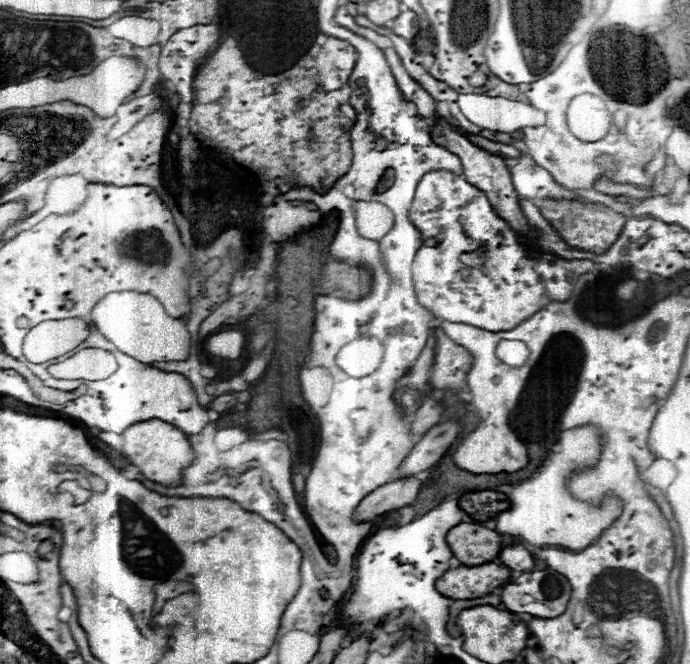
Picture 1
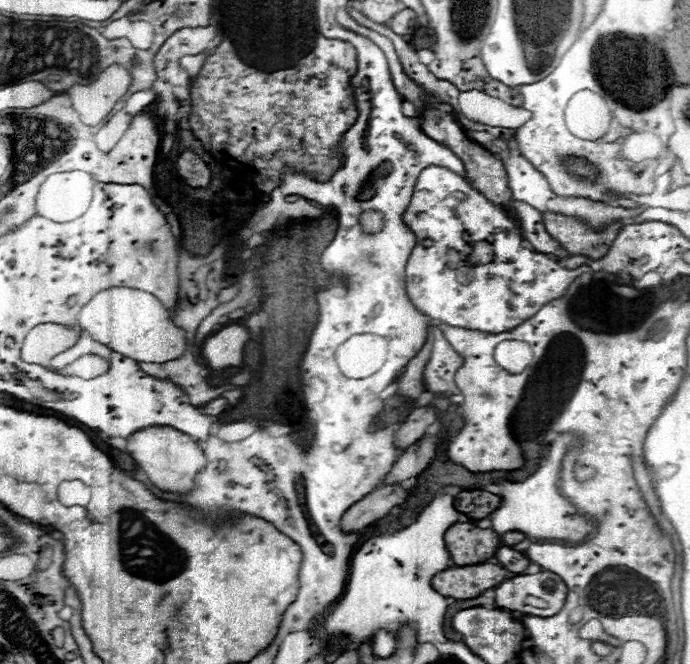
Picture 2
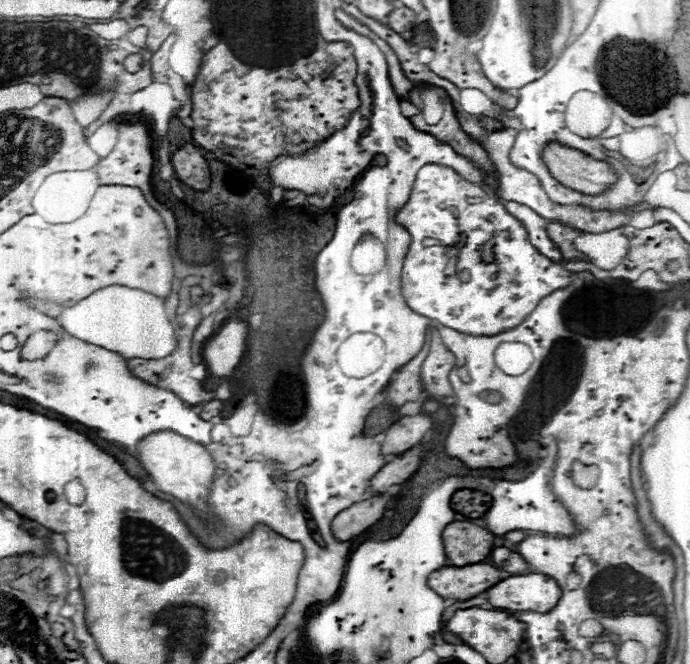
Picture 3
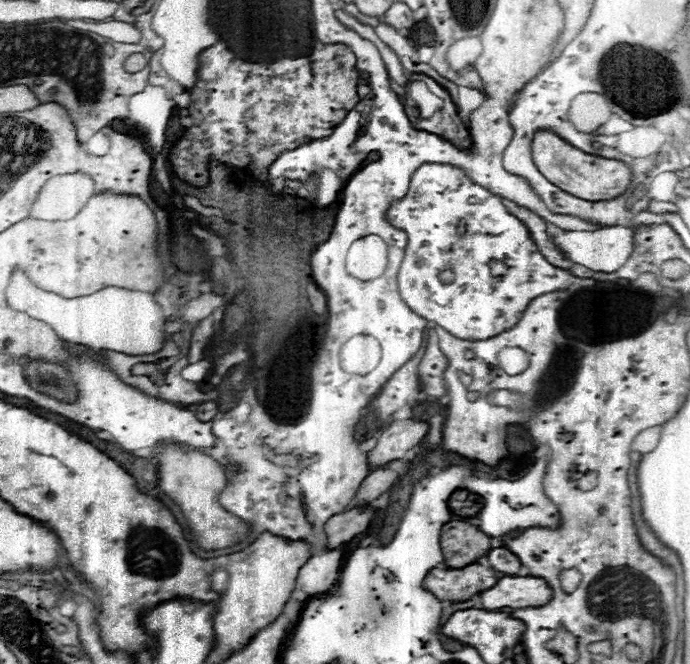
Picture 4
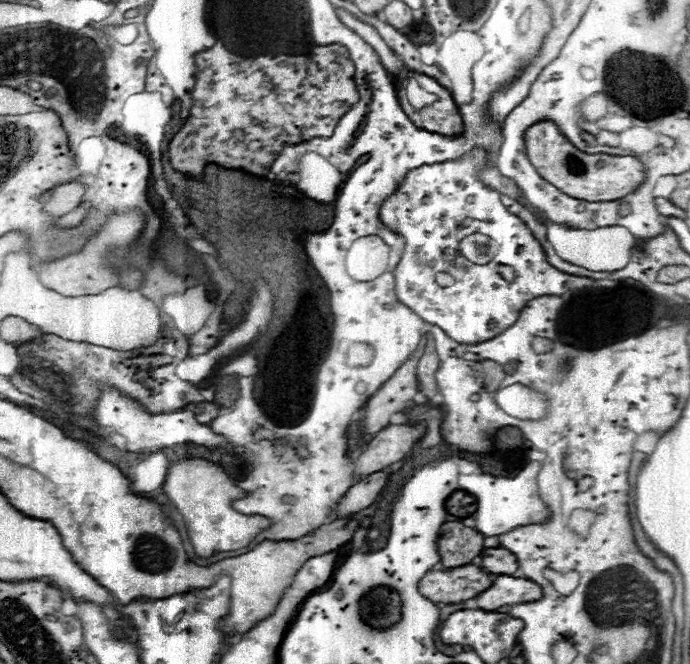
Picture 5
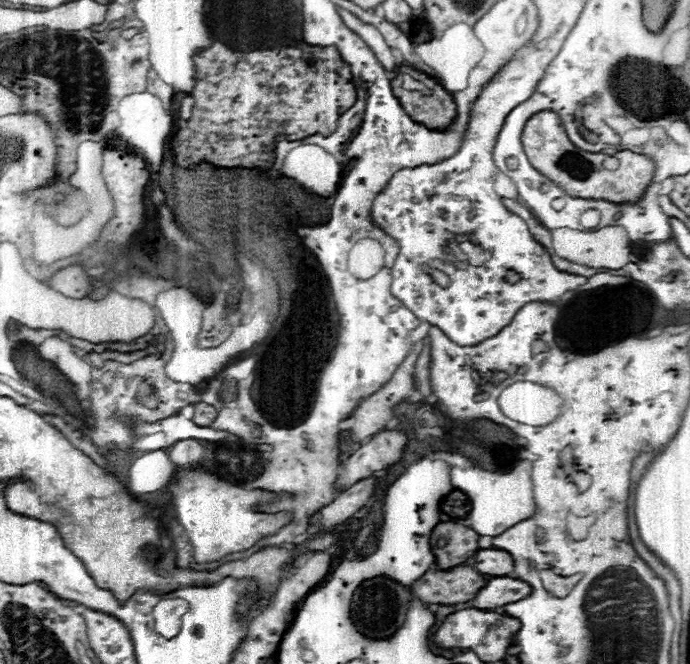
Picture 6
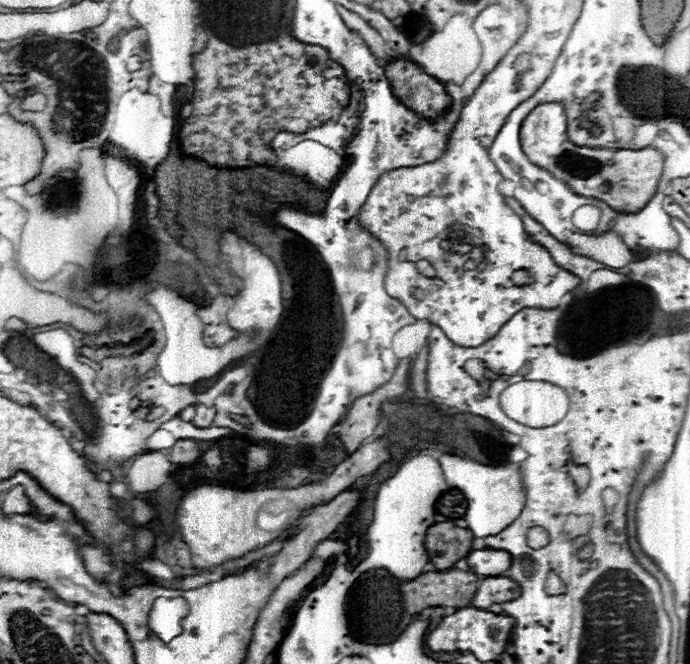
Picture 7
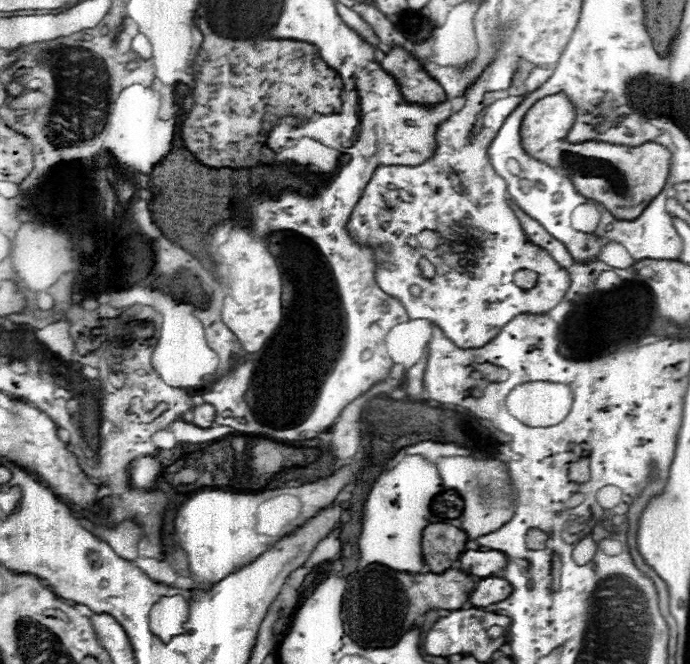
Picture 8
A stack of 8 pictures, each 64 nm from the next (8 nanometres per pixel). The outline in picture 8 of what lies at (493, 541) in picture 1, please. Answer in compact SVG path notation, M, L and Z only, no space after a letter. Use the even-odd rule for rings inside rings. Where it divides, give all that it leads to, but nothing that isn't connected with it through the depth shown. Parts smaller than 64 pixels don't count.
M428 524L422 532L422 558L428 566L428 572L444 572L448 570L464 552L468 542L466 532L452 524Z

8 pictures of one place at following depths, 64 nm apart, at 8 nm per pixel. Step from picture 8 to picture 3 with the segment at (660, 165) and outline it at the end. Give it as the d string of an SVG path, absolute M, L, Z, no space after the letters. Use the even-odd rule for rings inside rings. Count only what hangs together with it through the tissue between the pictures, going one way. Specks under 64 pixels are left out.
M558 142L544 146L542 162L562 186L590 196L606 192L618 180L614 168L608 162L596 160Z

